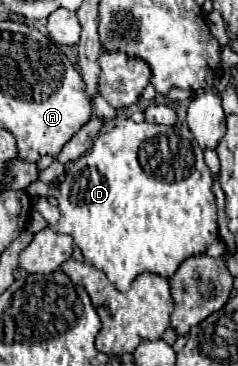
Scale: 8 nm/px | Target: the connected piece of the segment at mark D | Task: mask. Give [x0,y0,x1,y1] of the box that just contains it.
[53,119,217,293]

